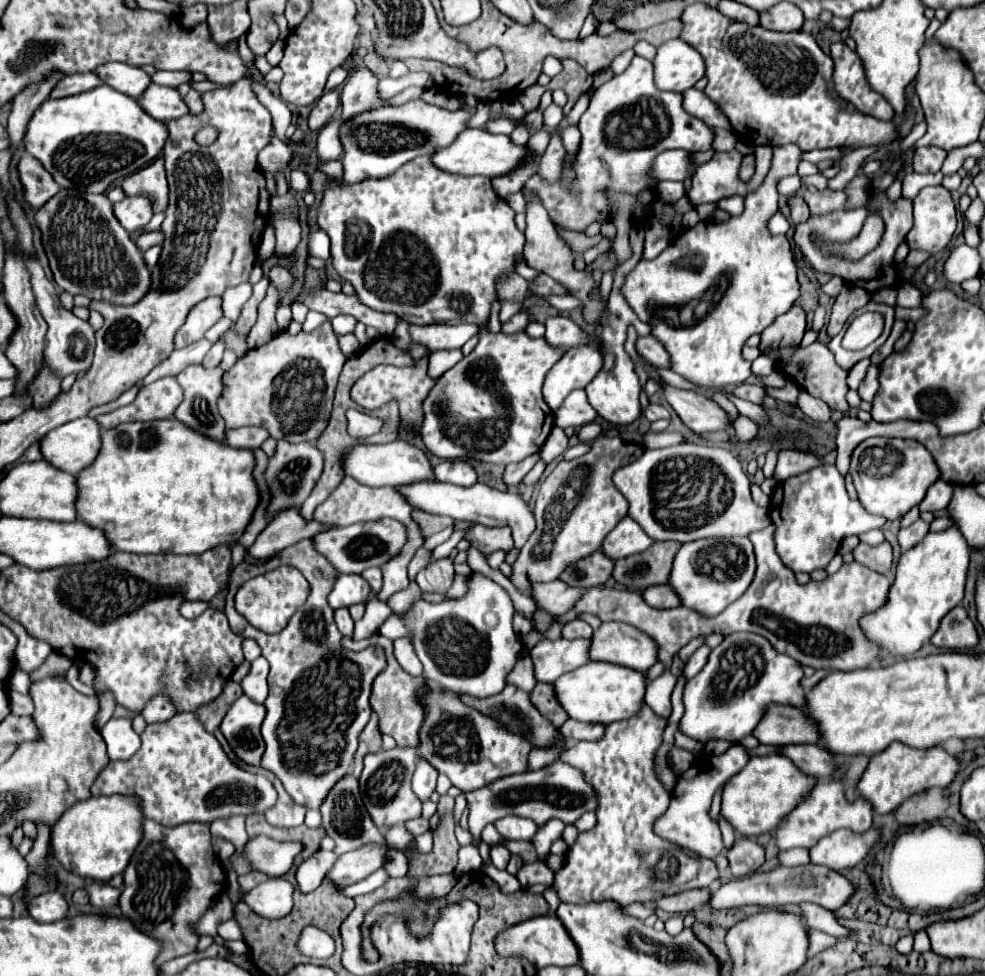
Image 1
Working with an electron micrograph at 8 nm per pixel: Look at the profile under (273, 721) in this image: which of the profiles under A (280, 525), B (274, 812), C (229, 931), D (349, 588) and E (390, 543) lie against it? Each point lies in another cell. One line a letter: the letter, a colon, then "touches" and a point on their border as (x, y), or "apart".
A: touches (283, 550)
B: touches (298, 802)
C: apart
D: touches (329, 592)
E: touches (323, 556)

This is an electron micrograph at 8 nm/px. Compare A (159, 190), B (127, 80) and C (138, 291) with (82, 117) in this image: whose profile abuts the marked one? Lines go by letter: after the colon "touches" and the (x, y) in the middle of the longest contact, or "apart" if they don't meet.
A: touches (140, 168)
B: touches (118, 91)
C: touches (82, 191)

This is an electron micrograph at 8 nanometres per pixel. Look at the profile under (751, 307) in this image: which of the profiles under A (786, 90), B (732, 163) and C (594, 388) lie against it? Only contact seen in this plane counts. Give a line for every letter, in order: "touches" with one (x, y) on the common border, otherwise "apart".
A: touches (790, 143)
B: touches (765, 176)
C: touches (628, 303)

